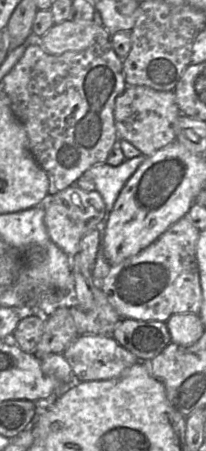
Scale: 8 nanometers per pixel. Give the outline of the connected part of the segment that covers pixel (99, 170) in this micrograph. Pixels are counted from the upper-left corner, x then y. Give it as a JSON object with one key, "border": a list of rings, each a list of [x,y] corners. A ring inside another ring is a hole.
{"border":[[[141,154],[140,156],[134,157],[132,159],[125,159],[125,161],[119,166],[110,166],[107,163],[97,164],[89,168],[88,170],[86,170],[82,175],[83,178],[90,178],[94,182],[96,187],[95,190],[97,190],[100,193],[105,203],[105,208],[106,208],[105,223],[101,228],[101,232],[106,224],[108,214],[111,212],[111,210],[114,207],[114,204],[116,202],[116,199],[118,198],[120,191],[127,183],[129,178],[135,173],[138,167],[144,162],[145,159],[146,159],[146,156]]]}

